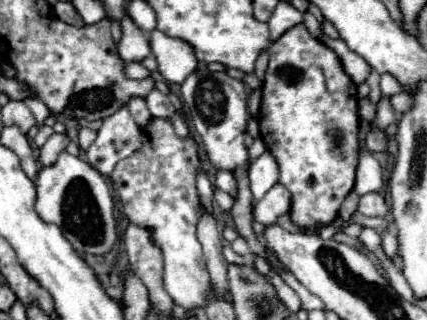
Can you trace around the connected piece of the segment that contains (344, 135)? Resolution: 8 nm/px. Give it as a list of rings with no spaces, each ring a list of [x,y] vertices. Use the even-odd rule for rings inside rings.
[[[297,24],[293,26],[291,30],[287,30],[275,44],[269,46],[269,66],[267,66],[267,72],[265,72],[265,78],[263,78],[263,98],[261,98],[261,112],[257,116],[259,120],[259,130],[261,130],[261,138],[267,146],[267,150],[275,156],[277,164],[279,164],[279,182],[291,192],[291,220],[293,224],[303,230],[303,232],[319,232],[321,228],[333,224],[333,220],[337,218],[339,214],[339,208],[343,204],[343,200],[347,198],[347,194],[353,190],[355,186],[355,170],[357,170],[357,164],[359,164],[359,114],[357,114],[357,86],[353,84],[353,80],[345,74],[343,66],[341,66],[341,60],[339,56],[327,48],[323,42],[319,42],[317,38],[313,38],[307,28],[303,24]]]

